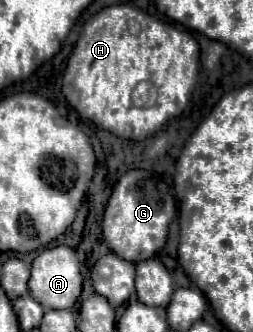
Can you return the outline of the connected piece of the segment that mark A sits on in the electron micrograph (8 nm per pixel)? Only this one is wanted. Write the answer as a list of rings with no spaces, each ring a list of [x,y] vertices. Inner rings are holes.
[[[60,245],[54,249],[44,249],[32,263],[32,277],[30,277],[30,295],[46,309],[72,309],[76,299],[82,293],[82,275],[78,267],[78,257],[74,249]]]

